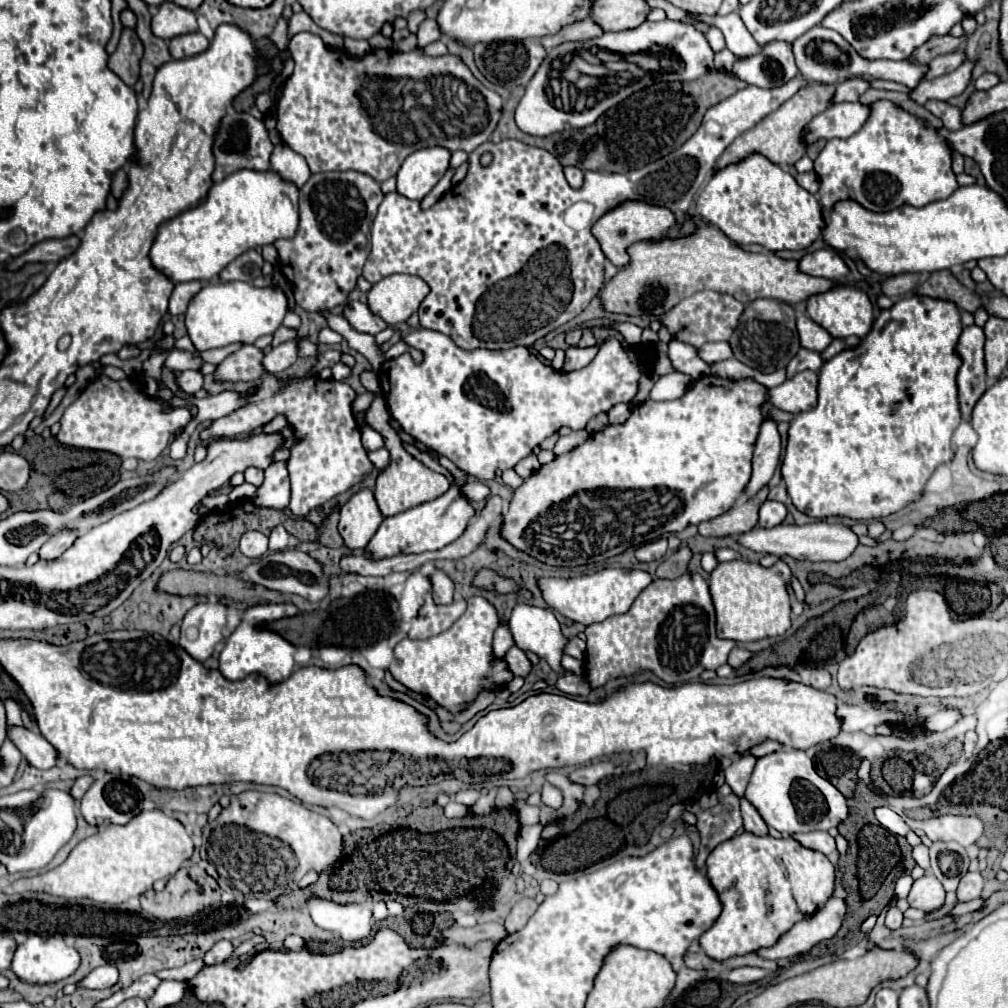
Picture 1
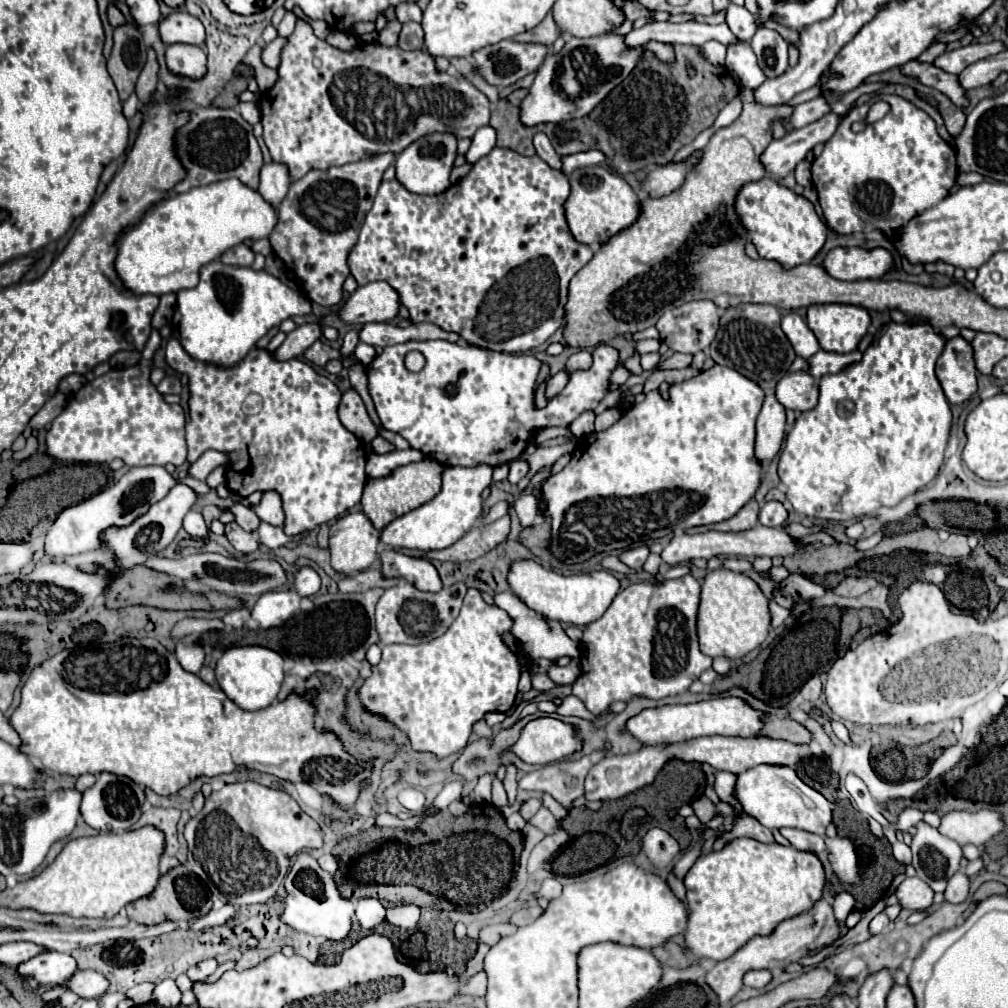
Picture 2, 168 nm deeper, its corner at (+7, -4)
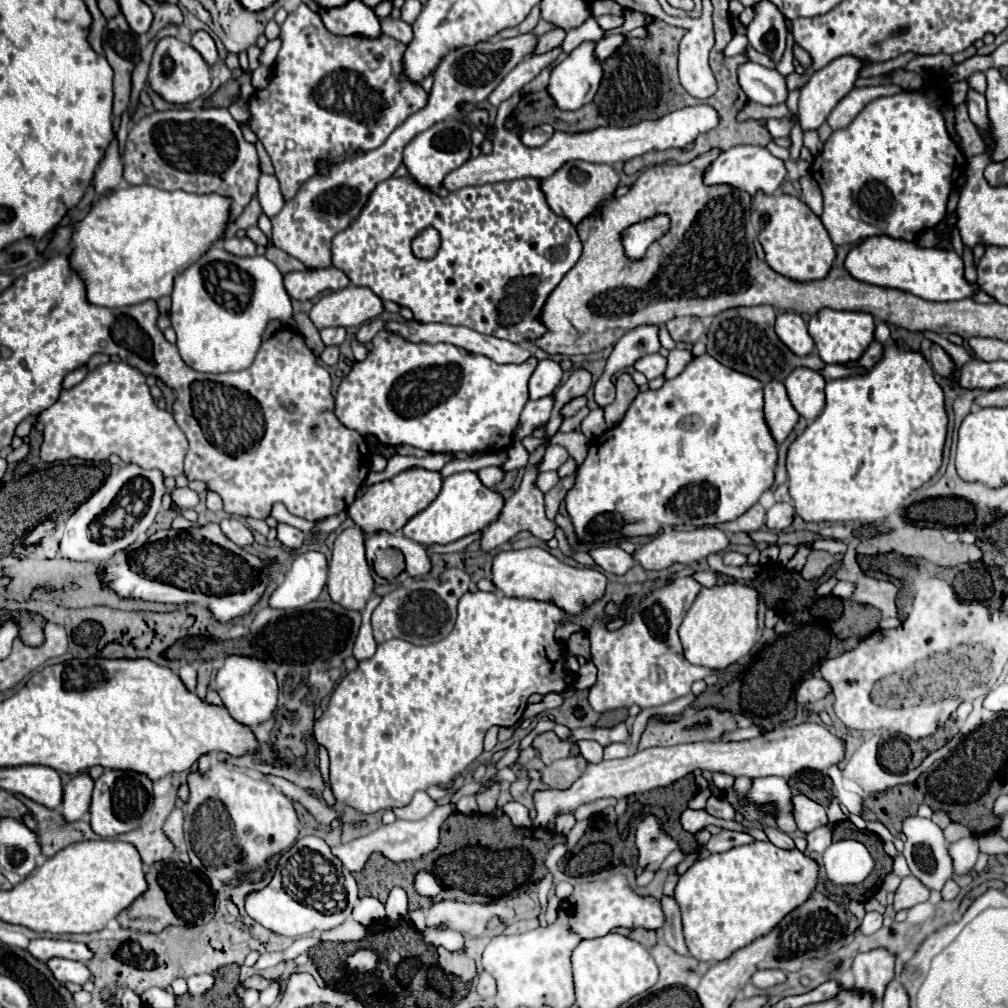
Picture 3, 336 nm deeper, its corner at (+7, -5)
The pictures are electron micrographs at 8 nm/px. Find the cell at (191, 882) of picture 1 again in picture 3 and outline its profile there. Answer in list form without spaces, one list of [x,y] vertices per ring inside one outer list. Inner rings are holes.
[[[182,861],[152,865],[146,873],[146,881],[148,881],[148,891],[118,915],[122,927],[146,933],[160,933],[168,925],[186,925],[186,919],[194,919],[188,923],[204,925],[216,913],[216,897],[212,893],[206,875],[200,875]]]

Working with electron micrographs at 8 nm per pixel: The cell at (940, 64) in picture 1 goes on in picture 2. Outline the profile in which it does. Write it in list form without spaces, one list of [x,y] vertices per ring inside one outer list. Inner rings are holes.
[[[974,42],[970,46],[964,46],[964,48],[952,50],[952,52],[944,52],[942,56],[936,58],[934,66],[948,72],[948,74],[960,74],[966,66],[970,66],[978,60],[984,60],[988,56],[1000,54],[1004,50],[1006,50],[1004,42],[986,42],[986,44]]]

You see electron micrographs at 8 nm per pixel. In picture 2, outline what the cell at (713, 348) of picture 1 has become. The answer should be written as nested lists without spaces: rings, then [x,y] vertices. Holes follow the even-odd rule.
[[[672,354],[666,360],[658,362],[658,370],[672,370],[672,368],[686,368],[692,362],[692,354]]]

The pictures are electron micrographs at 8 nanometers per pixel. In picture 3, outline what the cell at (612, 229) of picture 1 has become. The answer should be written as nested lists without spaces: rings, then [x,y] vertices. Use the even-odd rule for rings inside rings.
[[[570,161],[556,175],[542,181],[542,191],[546,193],[550,209],[568,219],[574,227],[578,227],[586,217],[598,217],[602,213],[602,203],[614,197],[618,187],[618,175],[610,165],[596,165],[586,161]]]

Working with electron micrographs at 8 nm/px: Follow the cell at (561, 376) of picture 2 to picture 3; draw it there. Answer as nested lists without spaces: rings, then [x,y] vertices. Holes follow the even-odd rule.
[[[554,395],[536,399],[536,401],[528,401],[522,415],[520,415],[520,425],[518,425],[514,437],[522,439],[522,437],[530,435],[534,427],[546,425],[552,415],[552,409],[554,409]]]

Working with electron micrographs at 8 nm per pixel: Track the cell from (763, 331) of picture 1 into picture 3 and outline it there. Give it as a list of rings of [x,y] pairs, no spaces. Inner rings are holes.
[[[758,305],[758,307],[736,307],[722,311],[714,317],[708,329],[708,355],[712,355],[722,365],[750,375],[762,383],[768,381],[784,381],[796,367],[808,369],[822,369],[824,363],[816,355],[816,351],[808,357],[796,357],[774,333],[776,311],[772,305]]]

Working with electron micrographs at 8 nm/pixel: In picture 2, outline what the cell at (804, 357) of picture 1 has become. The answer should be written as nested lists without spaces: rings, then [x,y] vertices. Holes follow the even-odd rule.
[[[854,350],[848,354],[834,354],[834,352],[816,352],[808,362],[810,362],[810,374],[814,378],[822,378],[824,374],[832,374],[832,372],[840,372],[850,364],[856,364],[862,360],[862,352]]]

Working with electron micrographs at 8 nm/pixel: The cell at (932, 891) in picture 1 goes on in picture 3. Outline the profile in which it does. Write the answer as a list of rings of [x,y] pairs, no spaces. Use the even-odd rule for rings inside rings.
[[[908,875],[902,879],[900,887],[896,889],[896,895],[894,895],[894,909],[896,911],[902,911],[902,909],[910,909],[918,903],[924,903],[928,901],[930,897],[930,889],[926,885],[922,885],[920,879],[916,879],[914,875]]]

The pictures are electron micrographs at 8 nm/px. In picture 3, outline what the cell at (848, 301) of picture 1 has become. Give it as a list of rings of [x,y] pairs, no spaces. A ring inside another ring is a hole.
[[[820,309],[816,315],[812,315],[808,323],[808,331],[824,363],[856,361],[864,353],[864,349],[874,341],[874,317],[868,313],[858,313],[858,311]]]

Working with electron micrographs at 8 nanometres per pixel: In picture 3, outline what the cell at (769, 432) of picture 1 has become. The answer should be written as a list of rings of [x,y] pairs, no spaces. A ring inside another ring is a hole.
[[[780,381],[764,385],[764,417],[776,443],[782,443],[800,419],[800,415],[788,401],[786,389]]]

